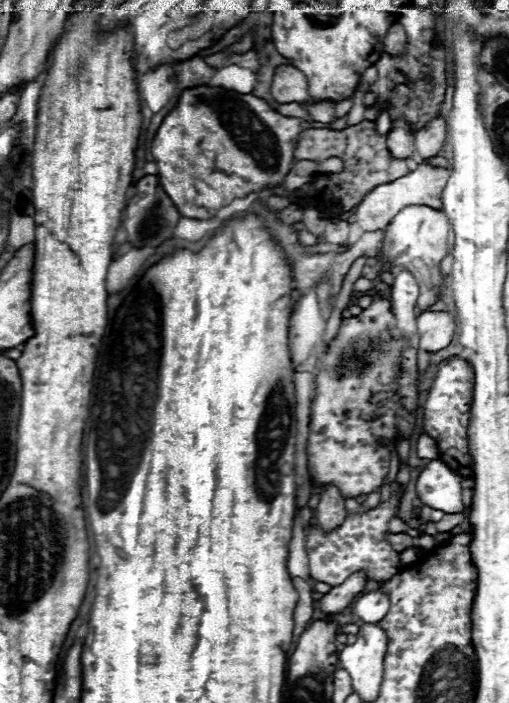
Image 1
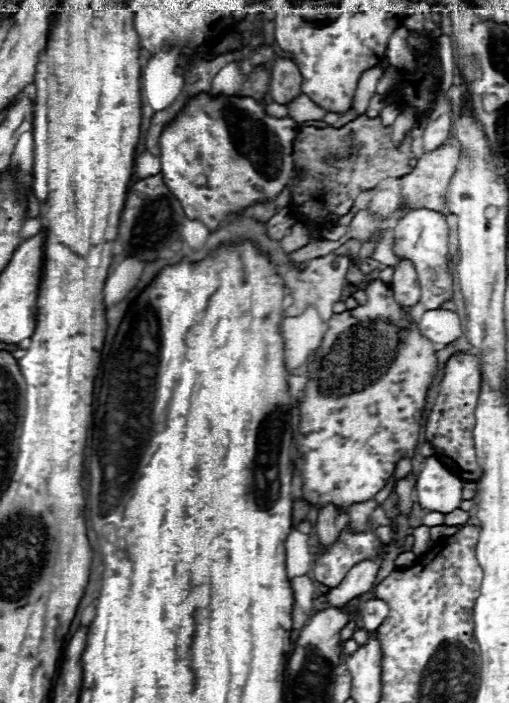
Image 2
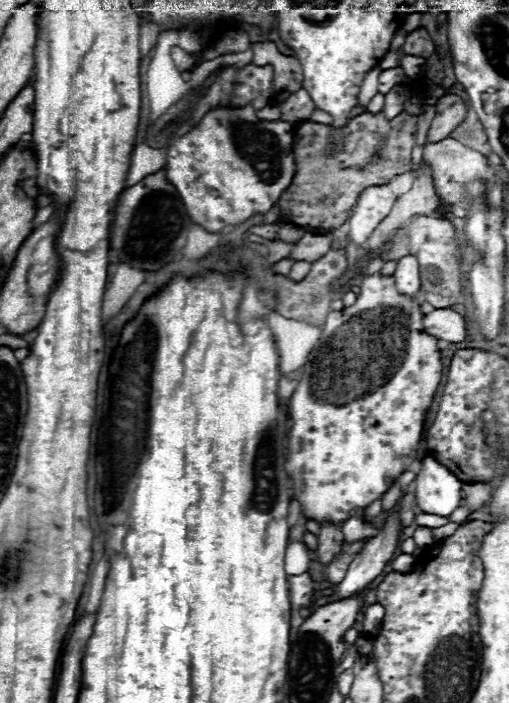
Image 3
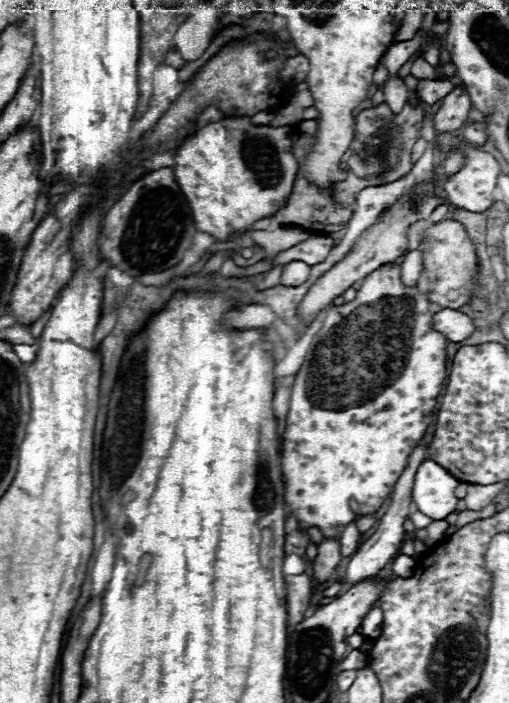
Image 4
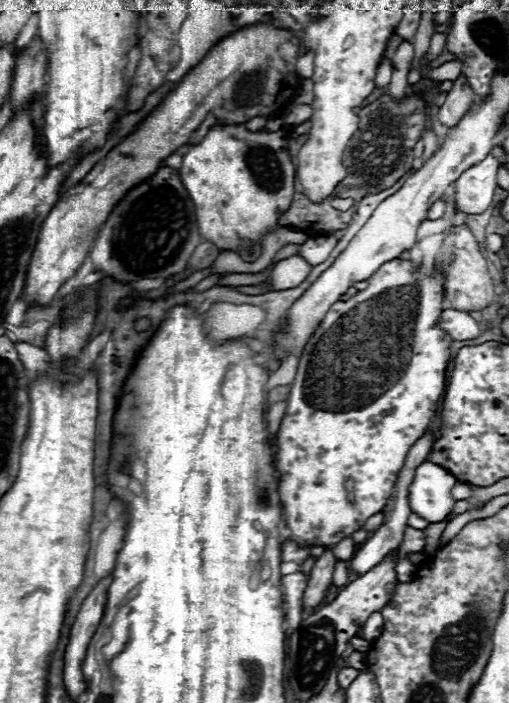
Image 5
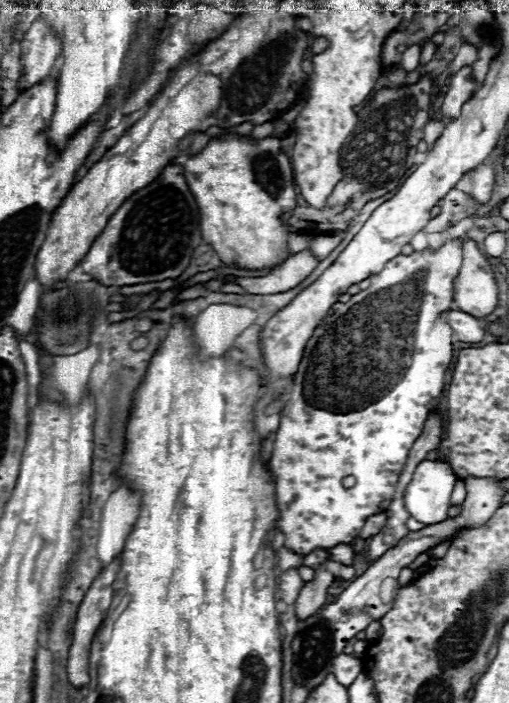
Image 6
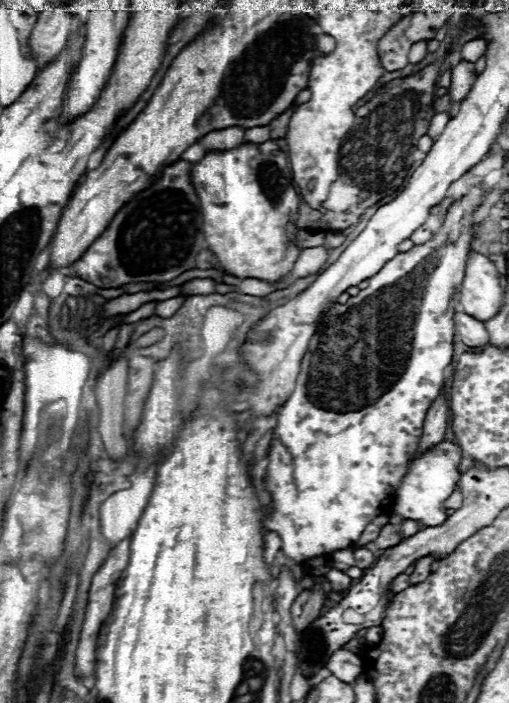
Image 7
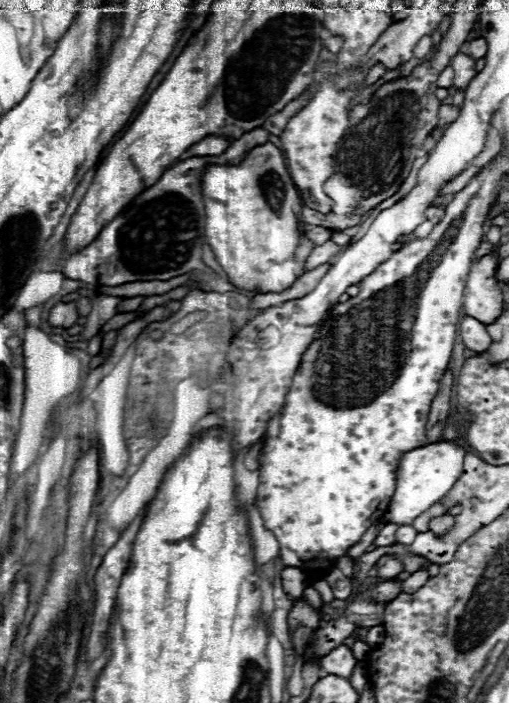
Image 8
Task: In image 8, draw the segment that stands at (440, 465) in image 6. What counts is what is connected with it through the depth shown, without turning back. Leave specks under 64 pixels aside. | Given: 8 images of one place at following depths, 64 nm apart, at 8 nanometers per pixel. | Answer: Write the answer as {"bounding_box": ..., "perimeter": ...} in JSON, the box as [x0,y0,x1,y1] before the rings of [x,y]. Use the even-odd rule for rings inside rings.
{"bounding_box":[384,442,466,536],"perimeter":[[[436,442],[436,444],[428,444],[428,446],[406,452],[398,466],[394,496],[384,514],[386,524],[398,524],[398,526],[412,524],[416,516],[420,516],[432,504],[440,502],[452,490],[454,482],[460,478],[464,454],[466,452],[462,450],[462,446],[452,442]],[[444,514],[444,516],[436,516],[430,520],[430,530],[438,536],[444,536],[450,528],[454,526],[454,516],[452,514]]]}

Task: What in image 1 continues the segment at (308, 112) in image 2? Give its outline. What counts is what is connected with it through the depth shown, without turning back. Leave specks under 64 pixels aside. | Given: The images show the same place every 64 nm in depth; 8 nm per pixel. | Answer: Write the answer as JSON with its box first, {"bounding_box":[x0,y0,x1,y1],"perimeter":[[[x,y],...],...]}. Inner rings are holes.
{"bounding_box":[302,102,334,122],"perimeter":[[[304,102],[302,106],[310,112],[310,116],[316,122],[332,122],[332,118],[334,118],[334,104],[308,104],[308,102]]]}

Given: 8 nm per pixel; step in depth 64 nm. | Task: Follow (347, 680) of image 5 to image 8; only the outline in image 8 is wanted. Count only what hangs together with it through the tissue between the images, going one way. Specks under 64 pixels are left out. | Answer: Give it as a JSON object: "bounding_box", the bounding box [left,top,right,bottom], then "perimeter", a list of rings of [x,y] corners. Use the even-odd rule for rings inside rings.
{"bounding_box":[320,644,356,678],"perimeter":[[[344,644],[336,646],[334,650],[330,650],[322,660],[320,666],[328,672],[328,674],[342,674],[342,678],[350,678],[354,666],[356,666],[356,658],[352,656],[352,650]]]}

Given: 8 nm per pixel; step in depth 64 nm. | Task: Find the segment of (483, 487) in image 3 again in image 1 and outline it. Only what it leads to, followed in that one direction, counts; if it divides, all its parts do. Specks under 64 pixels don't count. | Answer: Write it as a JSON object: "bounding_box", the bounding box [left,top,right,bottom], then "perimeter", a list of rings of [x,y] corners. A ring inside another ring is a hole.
{"bounding_box":[436,512,466,532],"perimeter":[[[460,512],[460,514],[446,514],[440,522],[436,522],[436,528],[438,528],[440,532],[448,532],[448,530],[452,530],[454,526],[462,524],[464,520],[466,520],[466,514],[464,514],[464,512]]]}

